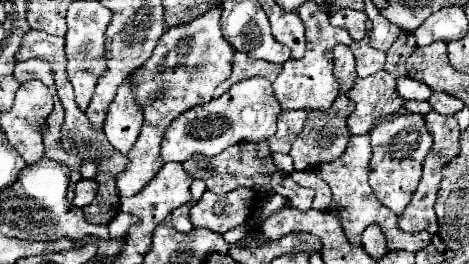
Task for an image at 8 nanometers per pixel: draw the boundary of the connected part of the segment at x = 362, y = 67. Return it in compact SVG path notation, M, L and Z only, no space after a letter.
M368 20L364 39L352 43L352 53L356 57L356 73L358 73L358 77L368 77L368 75L384 69L386 53L370 47L370 43L368 43L371 29L372 22Z

